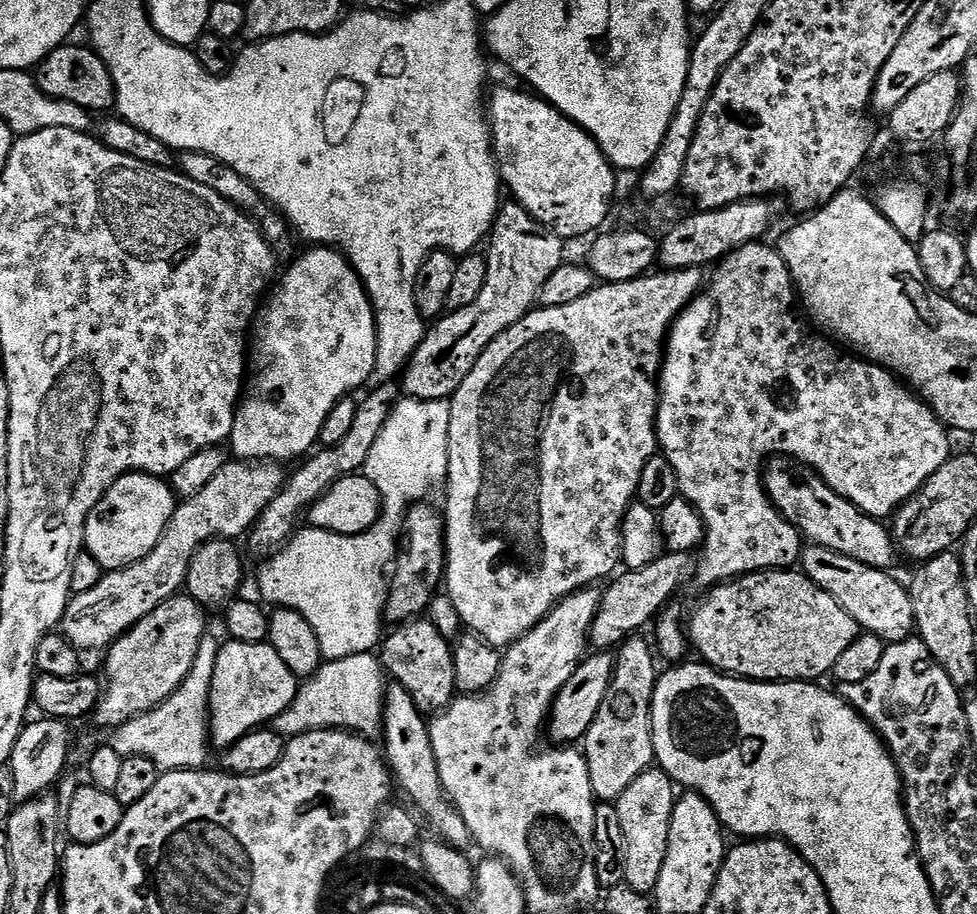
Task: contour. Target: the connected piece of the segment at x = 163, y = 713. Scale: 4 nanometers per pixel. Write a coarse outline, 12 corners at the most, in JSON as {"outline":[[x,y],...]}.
{"outline":[[221,645],[198,646],[175,694],[111,729],[119,756],[161,773],[205,767]]}

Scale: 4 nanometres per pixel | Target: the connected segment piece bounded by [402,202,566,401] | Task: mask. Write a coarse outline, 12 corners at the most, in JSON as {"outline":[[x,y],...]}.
{"outline":[[504,202],[486,286],[425,331],[405,397],[447,401],[537,307],[565,241]]}

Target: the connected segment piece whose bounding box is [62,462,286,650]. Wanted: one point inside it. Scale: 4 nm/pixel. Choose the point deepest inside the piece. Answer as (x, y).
(228, 507)

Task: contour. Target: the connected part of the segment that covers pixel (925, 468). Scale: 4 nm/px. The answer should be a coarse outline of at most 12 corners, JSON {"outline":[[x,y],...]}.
{"outline":[[773,245],[668,331],[659,451],[700,590],[788,570],[799,460],[884,522],[949,429],[813,327]]}

